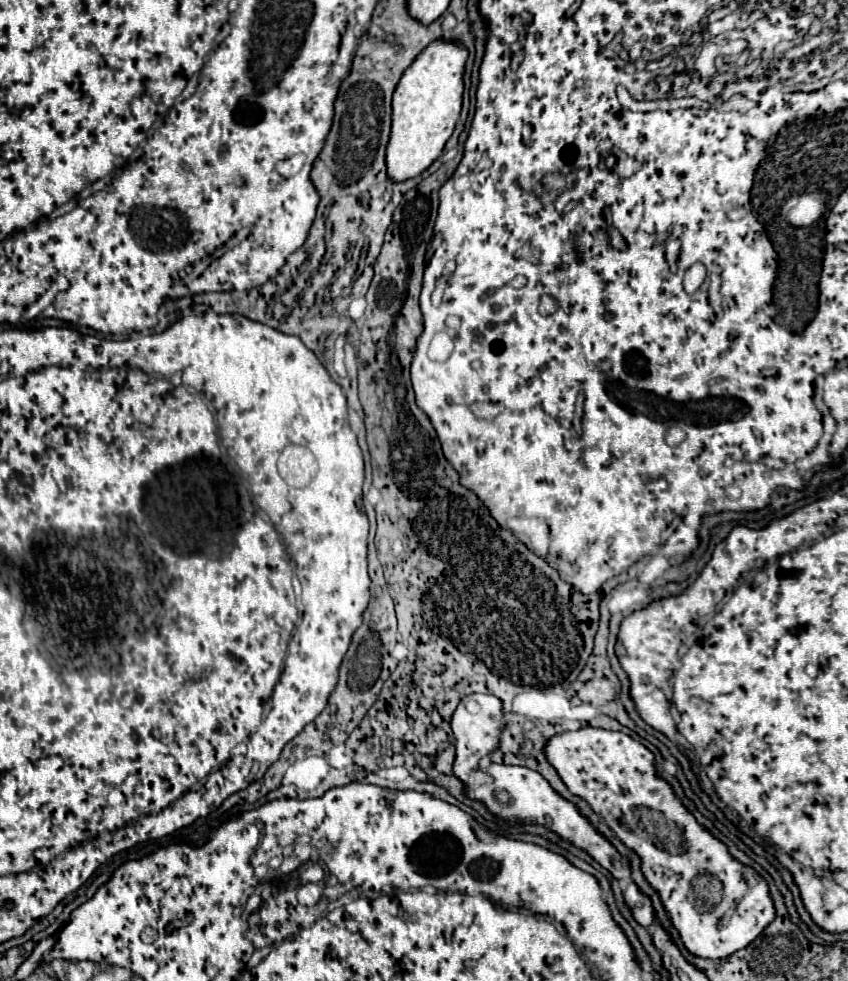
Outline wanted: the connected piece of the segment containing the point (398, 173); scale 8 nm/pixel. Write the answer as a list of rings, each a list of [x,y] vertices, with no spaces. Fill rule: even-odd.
[[[433,41],[403,73],[393,93],[391,137],[387,143],[387,175],[395,183],[421,175],[443,151],[461,113],[463,71],[467,51],[457,43]]]

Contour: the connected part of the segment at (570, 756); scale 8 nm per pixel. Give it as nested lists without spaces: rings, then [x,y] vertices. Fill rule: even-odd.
[[[583,727],[553,735],[549,743],[545,743],[545,757],[561,775],[561,781],[569,791],[585,799],[615,837],[641,857],[641,871],[647,883],[659,893],[673,927],[679,931],[681,941],[691,955],[725,959],[735,951],[745,949],[775,919],[767,881],[751,867],[735,861],[727,847],[693,819],[693,815],[673,795],[673,789],[657,777],[653,753],[647,747],[619,731]],[[699,875],[707,875],[711,881],[699,881]]]

